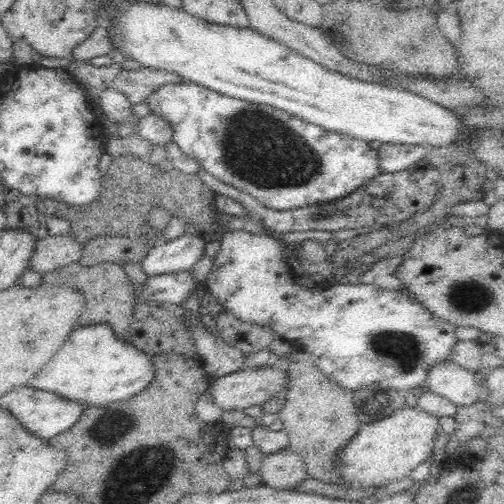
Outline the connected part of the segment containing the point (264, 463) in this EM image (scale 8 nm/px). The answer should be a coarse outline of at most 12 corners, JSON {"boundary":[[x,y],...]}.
{"boundary":[[289,447],[261,455],[265,485],[290,491],[308,477]]}

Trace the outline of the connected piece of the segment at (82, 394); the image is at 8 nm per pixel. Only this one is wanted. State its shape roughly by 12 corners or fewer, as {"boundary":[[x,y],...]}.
{"boundary":[[109,324],[76,326],[28,386],[108,406],[155,373]]}

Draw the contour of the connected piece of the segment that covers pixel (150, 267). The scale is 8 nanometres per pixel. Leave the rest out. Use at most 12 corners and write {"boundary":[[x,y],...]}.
{"boundary":[[206,240],[159,242],[140,260],[147,277],[190,270]]}

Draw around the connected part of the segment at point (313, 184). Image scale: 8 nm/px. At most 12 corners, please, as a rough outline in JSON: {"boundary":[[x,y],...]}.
{"boundary":[[182,79],[144,104],[274,210],[351,193],[367,141]]}

